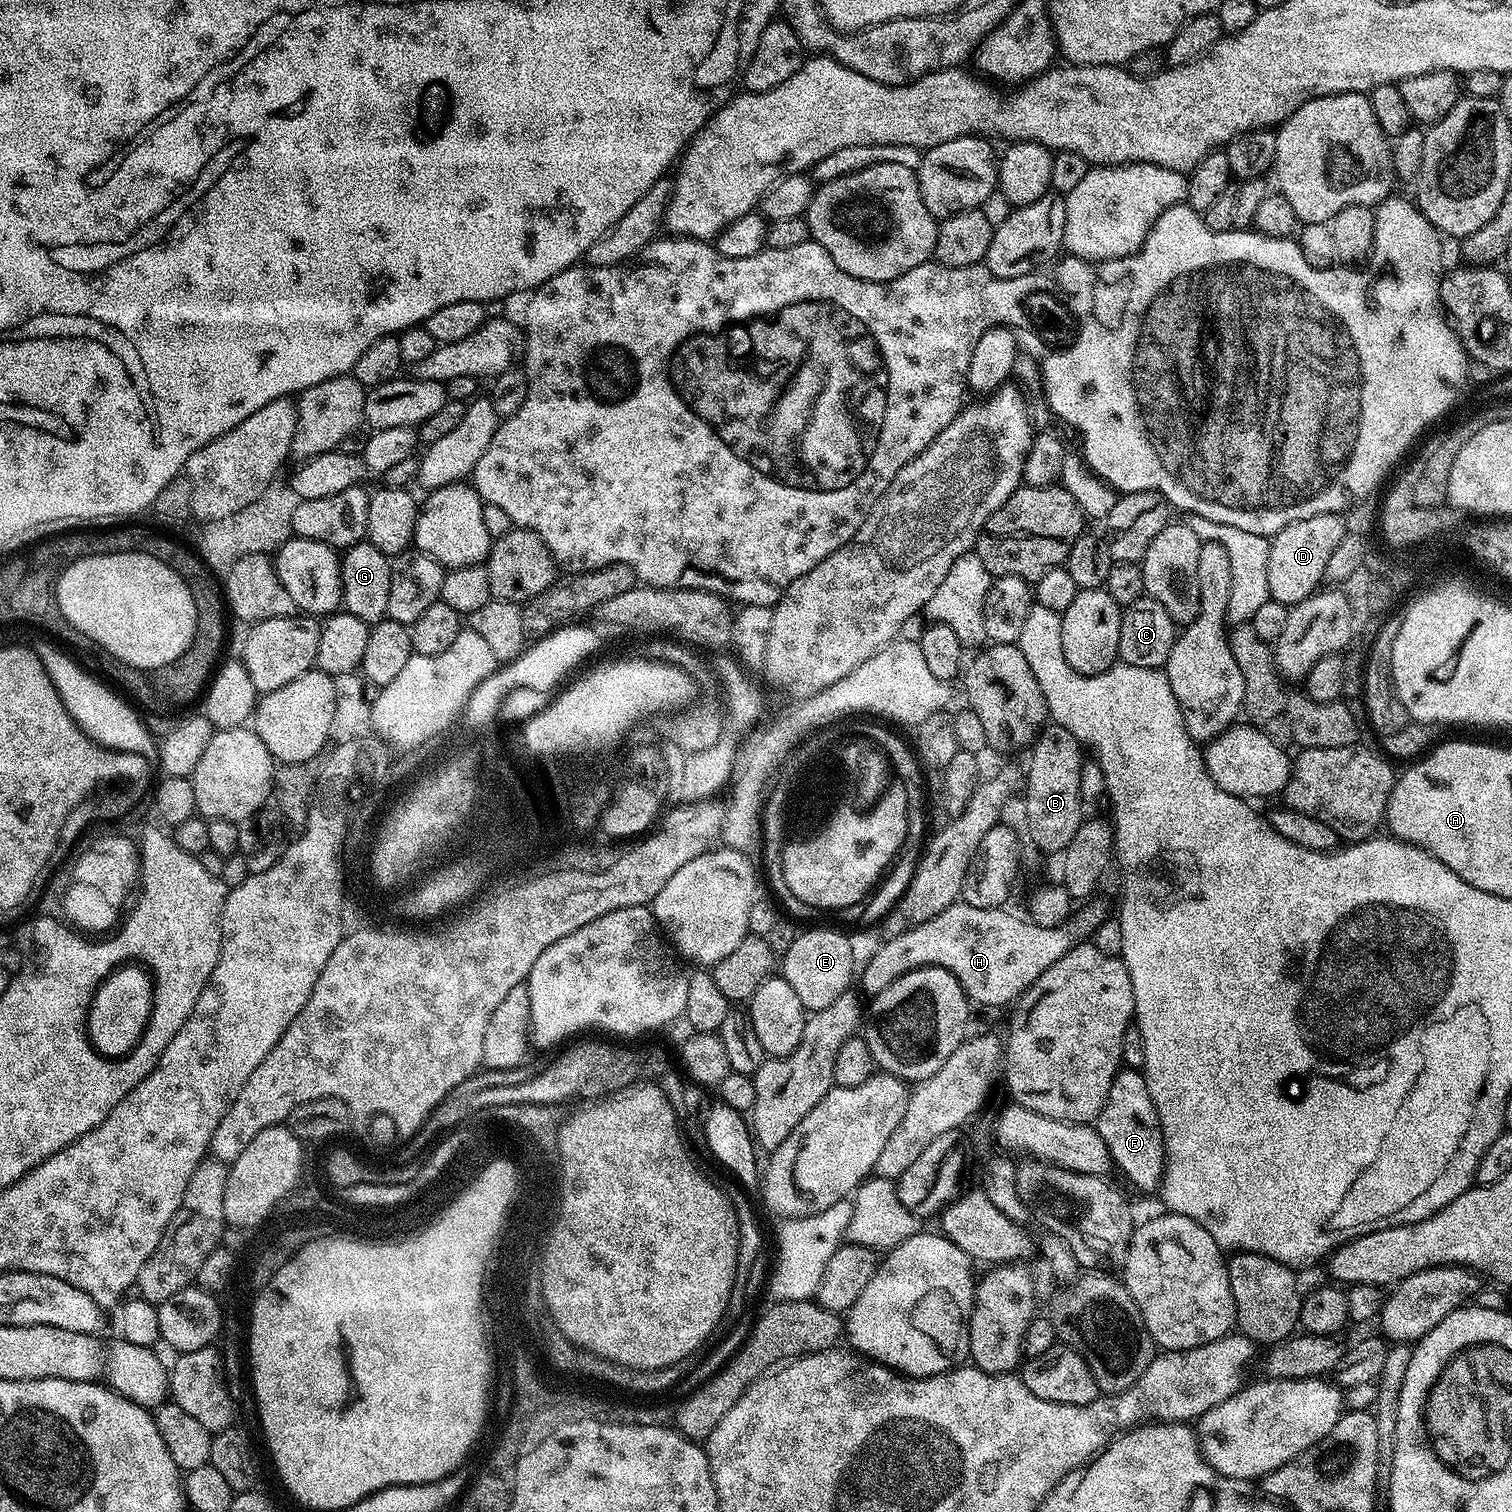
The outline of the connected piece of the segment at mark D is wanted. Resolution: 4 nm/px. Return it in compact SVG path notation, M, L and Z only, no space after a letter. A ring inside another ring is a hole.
M1339 512L1314 514L1310 518L1290 522L1271 537L1266 562L1266 582L1271 599L1291 606L1302 602L1321 587L1320 580L1323 581L1326 577L1330 554L1334 554L1338 542L1342 542L1344 537L1344 519Z

